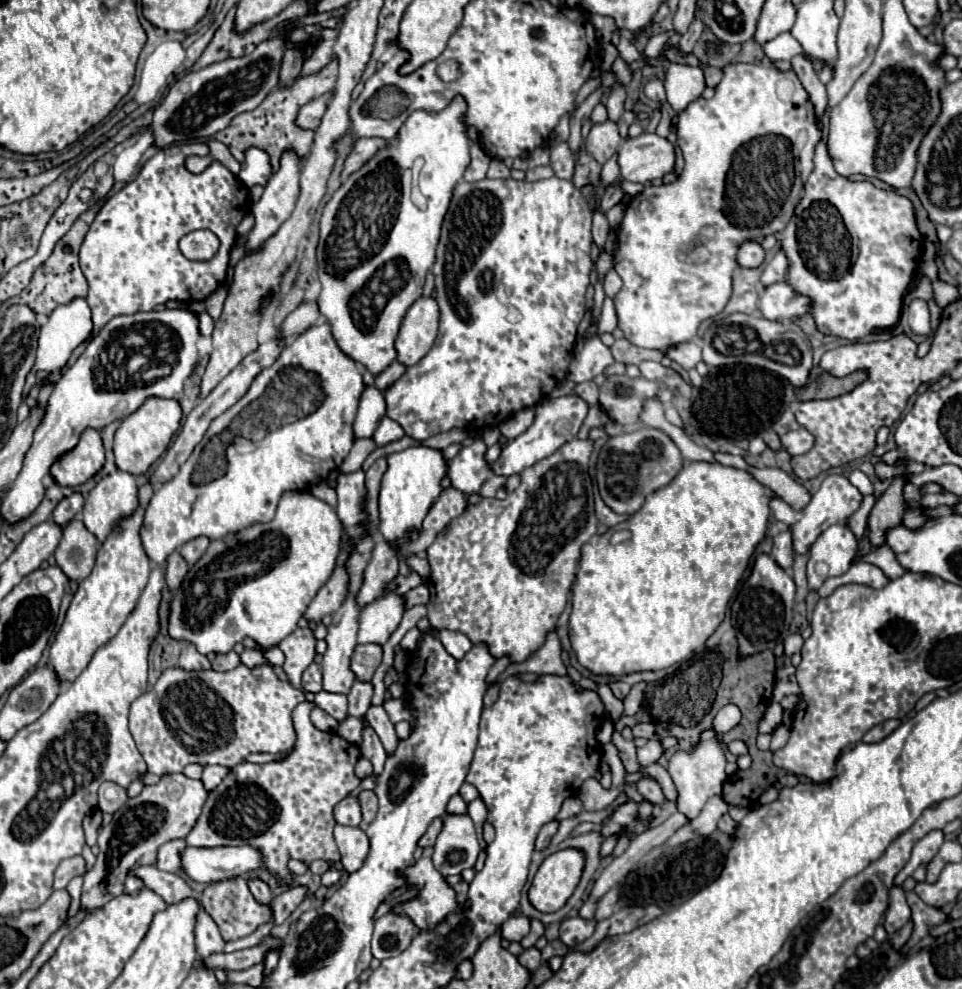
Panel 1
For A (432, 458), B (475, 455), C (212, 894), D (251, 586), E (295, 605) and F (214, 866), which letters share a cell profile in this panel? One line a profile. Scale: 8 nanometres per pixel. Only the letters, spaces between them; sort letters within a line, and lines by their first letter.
A
B
C
D E
F

